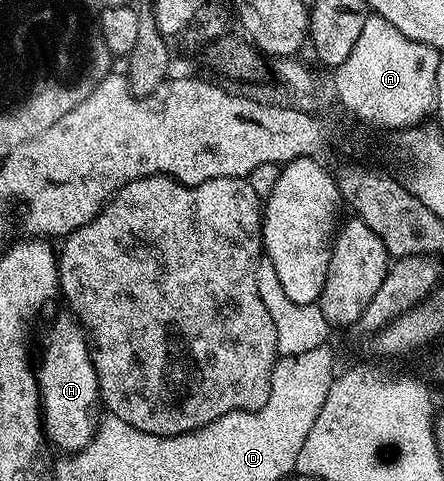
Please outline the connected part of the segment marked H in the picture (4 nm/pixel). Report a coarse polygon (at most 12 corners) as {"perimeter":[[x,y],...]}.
{"perimeter":[[58,318],[38,357],[47,440],[71,455],[102,400],[90,342]]}

